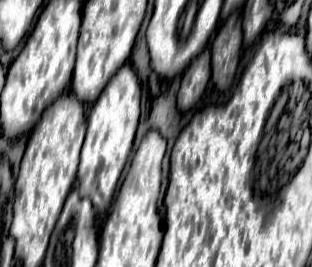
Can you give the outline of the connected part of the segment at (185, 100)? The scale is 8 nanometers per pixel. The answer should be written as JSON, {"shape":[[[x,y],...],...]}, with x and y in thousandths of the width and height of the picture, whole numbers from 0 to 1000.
{"shape":[[[657,180],[580,285],[580,330],[567,345],[567,397],[580,419],[606,412],[651,360],[670,285],[676,285],[676,195],[670,180]]]}

